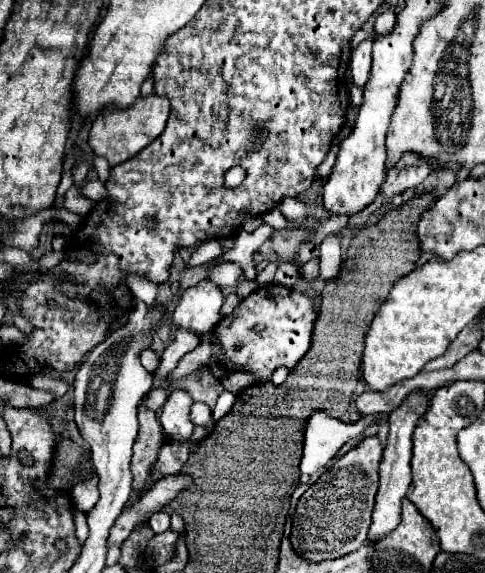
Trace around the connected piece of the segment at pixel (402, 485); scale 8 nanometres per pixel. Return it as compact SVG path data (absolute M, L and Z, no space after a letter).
M413 390L405 396L405 400L401 402L399 408L395 408L389 414L389 438L387 438L387 446L379 464L379 476L381 476L381 484L375 496L375 510L373 510L373 524L369 528L369 536L367 536L367 544L369 548L373 548L373 544L381 538L385 538L387 534L391 534L399 520L401 520L401 500L405 498L405 492L411 484L411 436L415 430L415 424L419 420L419 412L423 412L423 406L427 408L425 396L419 390Z

